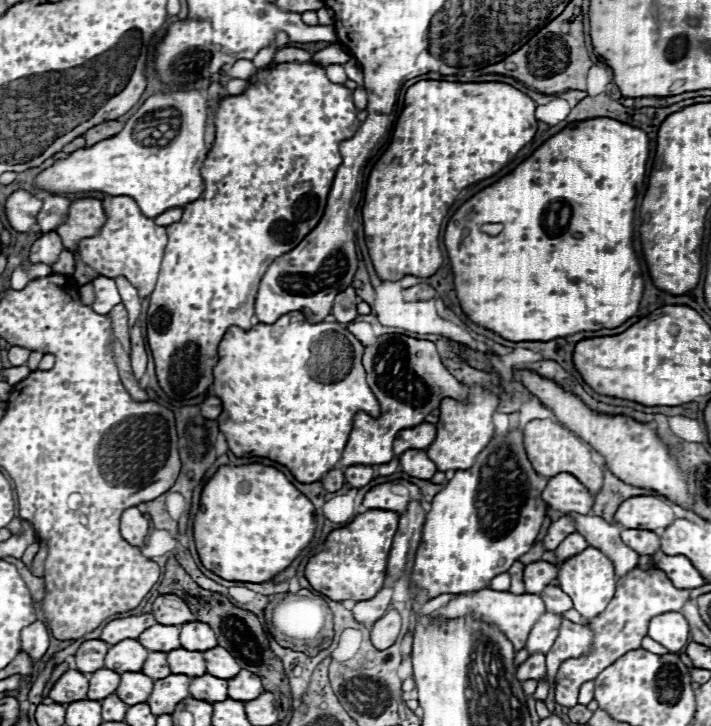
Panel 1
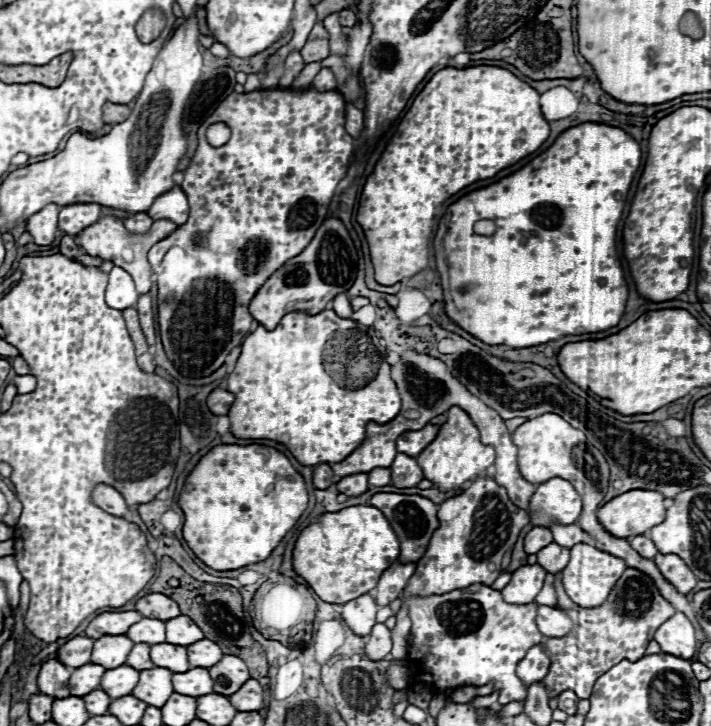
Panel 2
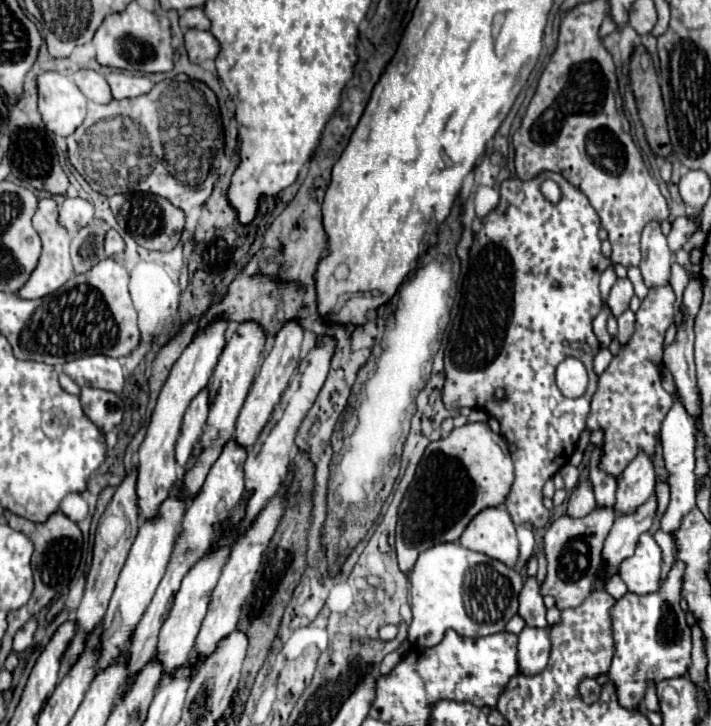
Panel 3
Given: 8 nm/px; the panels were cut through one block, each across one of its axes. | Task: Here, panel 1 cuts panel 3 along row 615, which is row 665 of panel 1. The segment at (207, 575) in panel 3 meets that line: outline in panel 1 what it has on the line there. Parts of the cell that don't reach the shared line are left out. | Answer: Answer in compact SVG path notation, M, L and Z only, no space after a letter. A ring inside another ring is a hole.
M176 648L168 652L168 666L172 672L184 672L186 676L204 676L206 674L206 662L202 652L196 650L184 650Z

